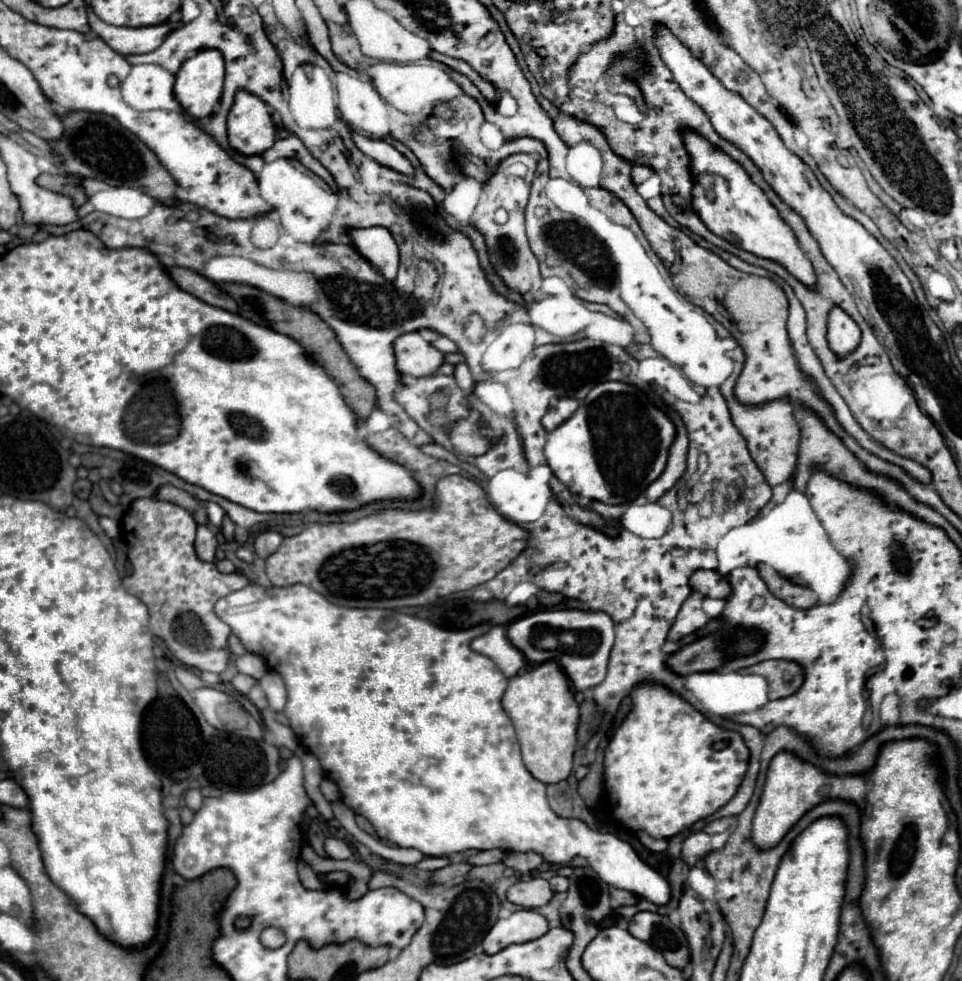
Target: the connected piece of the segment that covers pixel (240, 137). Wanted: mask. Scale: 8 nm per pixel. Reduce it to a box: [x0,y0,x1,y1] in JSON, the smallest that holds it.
[227,90,275,156]

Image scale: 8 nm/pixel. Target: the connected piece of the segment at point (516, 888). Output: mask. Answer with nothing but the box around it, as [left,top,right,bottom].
[507,878,553,908]

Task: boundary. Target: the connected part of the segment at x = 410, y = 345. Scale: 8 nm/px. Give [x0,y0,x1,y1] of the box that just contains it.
[395,329,445,378]

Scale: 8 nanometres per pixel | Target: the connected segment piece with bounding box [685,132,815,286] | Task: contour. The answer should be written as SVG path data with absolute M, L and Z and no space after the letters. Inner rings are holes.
M693 132L685 134L685 148L691 156L691 172L695 180L693 182L693 206L697 214L701 216L701 220L705 222L705 226L713 234L737 244L739 248L747 252L753 252L757 256L783 264L795 278L799 278L807 286L813 286L815 274L813 274L811 262L801 252L795 234L781 220L779 212L769 202L765 192L751 182L747 172L727 154L713 148L709 142L705 142L705 138Z

